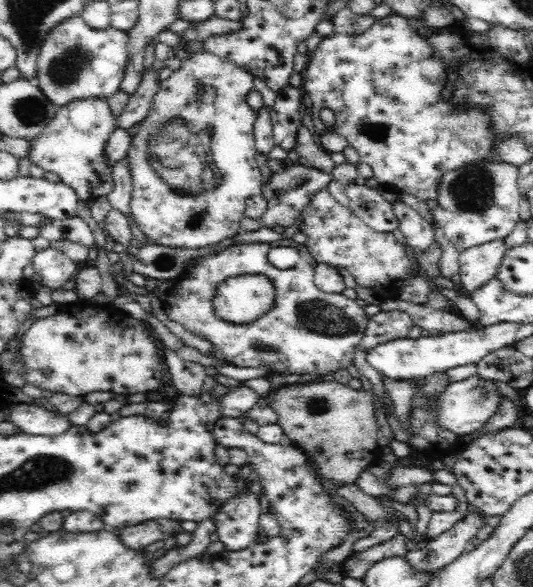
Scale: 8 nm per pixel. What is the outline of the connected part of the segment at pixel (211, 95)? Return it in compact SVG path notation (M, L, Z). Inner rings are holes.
M204 51L191 54L189 59L182 61L180 69L160 82L160 90L154 96L141 129L133 136L127 154L133 182L129 216L136 223L138 232L150 243L201 250L218 247L241 231L245 200L256 194L263 179L263 172L255 159L253 124L257 111L246 103L246 95L253 90L252 80L254 77L248 71ZM198 81L206 88L201 97L197 97L194 87Z

